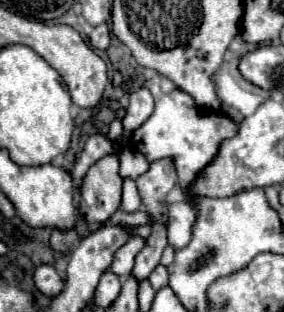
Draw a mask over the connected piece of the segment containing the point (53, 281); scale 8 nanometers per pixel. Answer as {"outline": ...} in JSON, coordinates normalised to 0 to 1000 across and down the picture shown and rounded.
{"outline":[[[148,846],[127,859],[120,910],[162,949],[204,949],[225,929],[225,897],[190,865],[190,853],[169,853],[169,846]]]}

